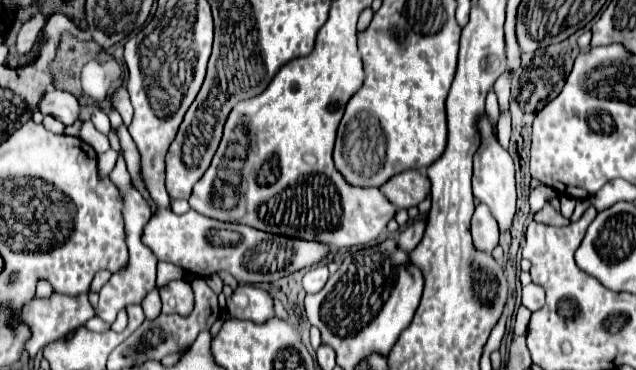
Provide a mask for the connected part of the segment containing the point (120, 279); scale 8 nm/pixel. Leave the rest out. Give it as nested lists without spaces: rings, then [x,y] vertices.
[[[120,156],[118,162],[116,162],[116,168],[110,172],[112,176],[112,182],[124,190],[124,222],[126,222],[126,230],[128,230],[128,250],[130,250],[130,264],[128,268],[120,270],[118,274],[112,274],[112,278],[108,280],[108,284],[100,290],[100,304],[98,304],[98,310],[96,314],[112,324],[118,316],[120,310],[126,308],[128,304],[140,304],[144,296],[154,288],[154,280],[156,280],[156,256],[154,252],[148,250],[148,246],[142,242],[142,236],[138,236],[138,190],[132,186],[132,180],[130,180],[130,174],[126,170],[126,164],[124,164],[124,158]]]

